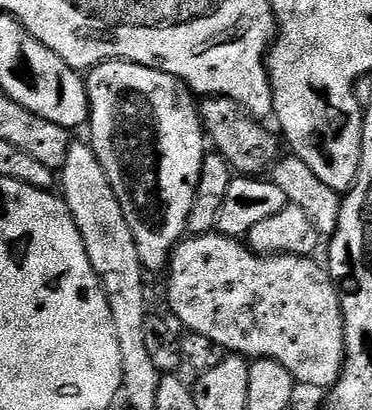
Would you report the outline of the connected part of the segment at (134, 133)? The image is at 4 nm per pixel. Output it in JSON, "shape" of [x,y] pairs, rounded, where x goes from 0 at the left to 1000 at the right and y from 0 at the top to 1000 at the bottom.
{"shape":[[[290,144],[285,154],[237,176],[228,215],[239,229],[239,298],[234,302],[237,346],[250,361],[255,383],[266,383],[266,402],[277,402],[277,422],[288,422],[288,441],[298,441],[298,461],[309,461],[309,480],[320,480],[320,500],[331,500],[331,529],[341,529],[341,549],[352,549],[352,568],[363,578],[363,598],[374,607],[374,637],[392,663],[441,663],[454,646],[454,627],[476,595],[503,573],[503,529],[513,529],[513,500],[524,490],[524,471],[535,451],[535,427],[546,412],[546,393],[556,376],[556,332],[540,298],[540,276],[522,234],[481,200],[468,183],[438,178],[427,168],[406,168],[384,159],[344,154],[328,144]]]}

